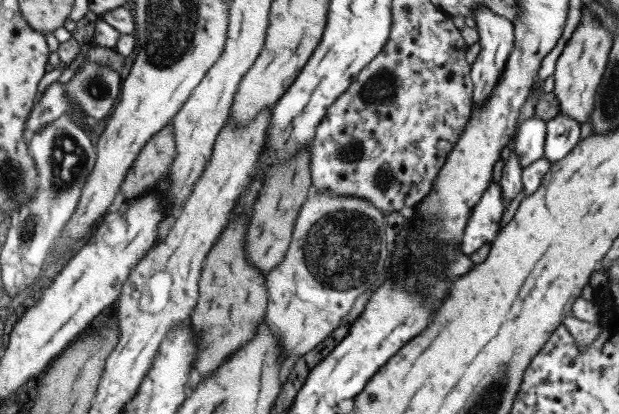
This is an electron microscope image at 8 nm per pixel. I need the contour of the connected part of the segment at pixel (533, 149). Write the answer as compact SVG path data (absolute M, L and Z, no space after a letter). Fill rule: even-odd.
M531 116L518 126L514 137L514 151L519 157L521 168L542 156L545 131L546 122L536 116Z

